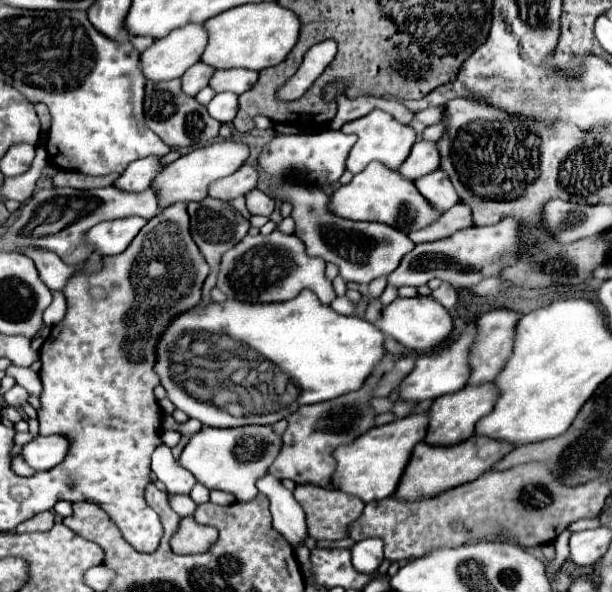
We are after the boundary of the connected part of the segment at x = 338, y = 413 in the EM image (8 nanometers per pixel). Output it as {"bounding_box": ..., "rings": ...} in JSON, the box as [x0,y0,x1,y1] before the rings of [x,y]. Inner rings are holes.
{"bounding_box":[269,352,393,488],"rings":[[[387,352],[383,362],[375,368],[373,376],[365,382],[365,386],[353,394],[343,394],[341,398],[333,398],[329,402],[319,402],[313,406],[301,406],[295,414],[289,416],[289,426],[283,432],[283,448],[281,454],[269,468],[269,474],[283,480],[289,478],[293,482],[313,482],[321,488],[329,488],[329,478],[335,470],[333,450],[339,444],[353,442],[359,434],[373,428],[375,412],[371,410],[371,388],[383,376],[383,372],[391,366],[393,356]]]}

